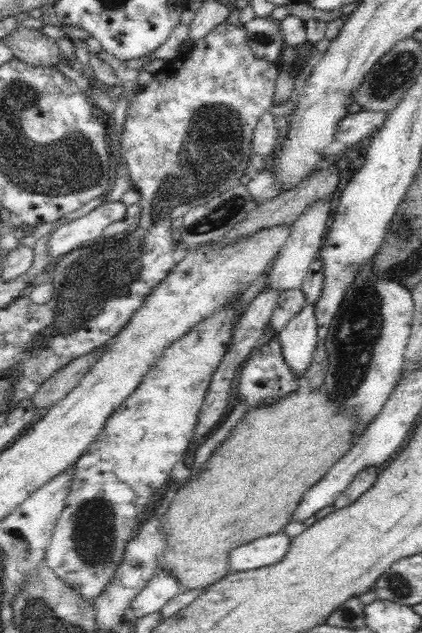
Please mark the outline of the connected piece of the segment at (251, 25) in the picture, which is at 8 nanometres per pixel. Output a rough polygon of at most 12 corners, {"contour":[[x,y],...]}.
{"contour":[[255,17],[242,24],[256,56],[276,63],[282,52],[280,22]]}

